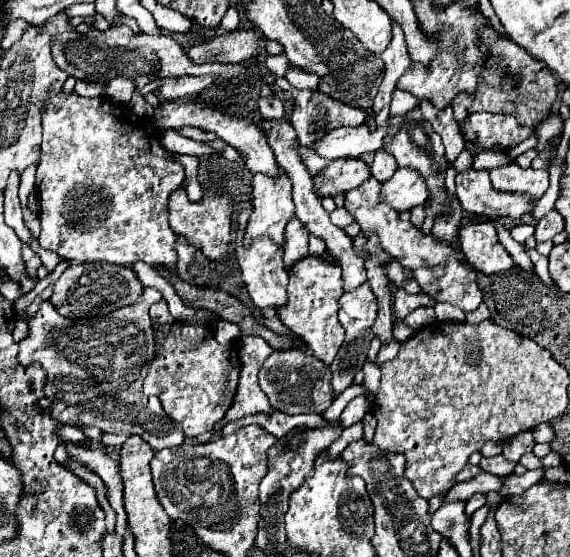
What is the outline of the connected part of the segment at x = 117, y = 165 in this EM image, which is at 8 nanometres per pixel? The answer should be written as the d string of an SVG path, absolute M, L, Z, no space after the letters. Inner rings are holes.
M75 92L51 94L51 98L45 102L45 108L43 108L43 142L41 142L41 160L37 166L37 196L39 196L39 208L41 208L39 210L39 222L41 222L39 246L53 250L63 260L73 260L73 262L133 264L137 260L143 260L147 264L161 264L167 268L175 266L177 264L177 252L175 252L177 234L169 228L167 198L173 190L177 190L183 184L185 174L183 174L183 166L169 158L169 152L161 146L159 138L161 138L161 132L157 130L157 126L147 118L135 116L127 104L115 104L103 96L81 98Z

